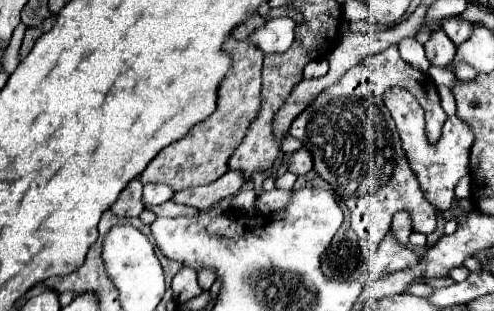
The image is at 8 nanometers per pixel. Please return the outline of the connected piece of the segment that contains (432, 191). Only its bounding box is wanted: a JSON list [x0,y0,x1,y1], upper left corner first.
[383,86,475,212]

